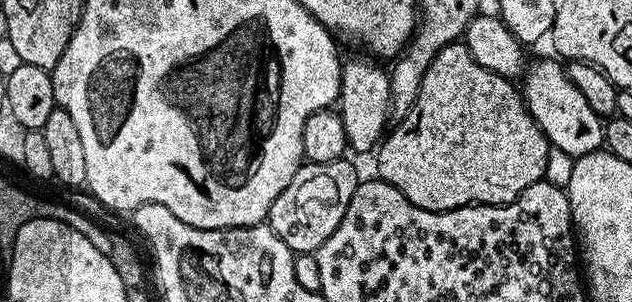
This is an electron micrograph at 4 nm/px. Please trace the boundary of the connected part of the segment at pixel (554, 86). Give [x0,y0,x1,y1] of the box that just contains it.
[520,60,604,158]

